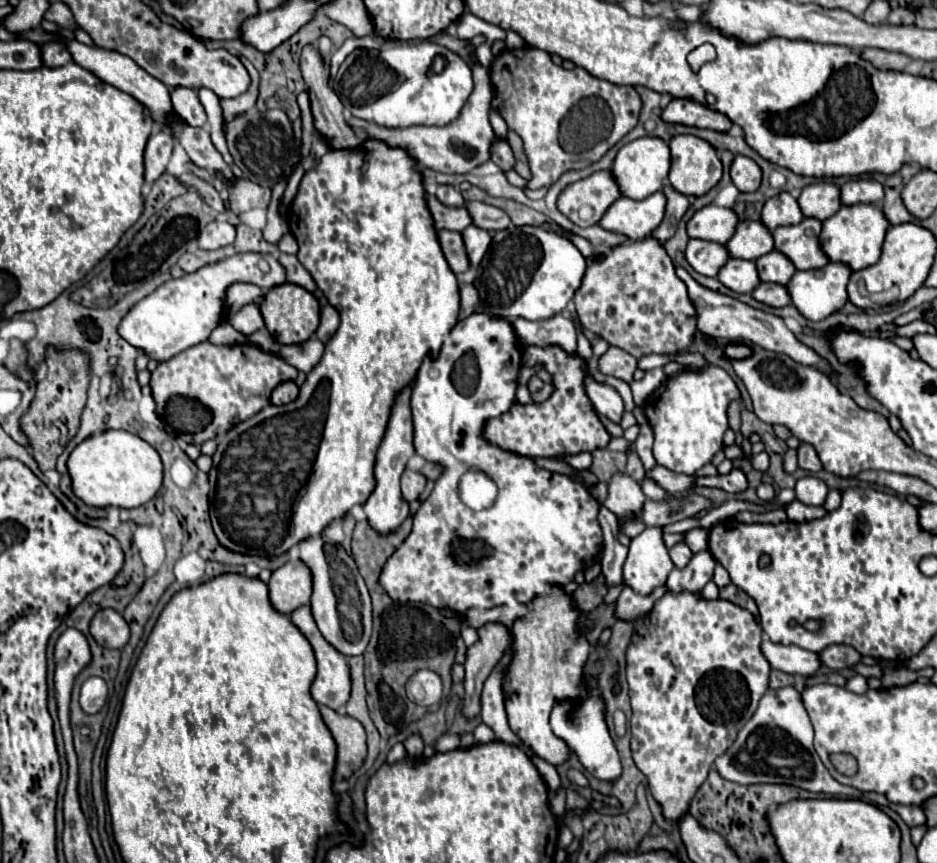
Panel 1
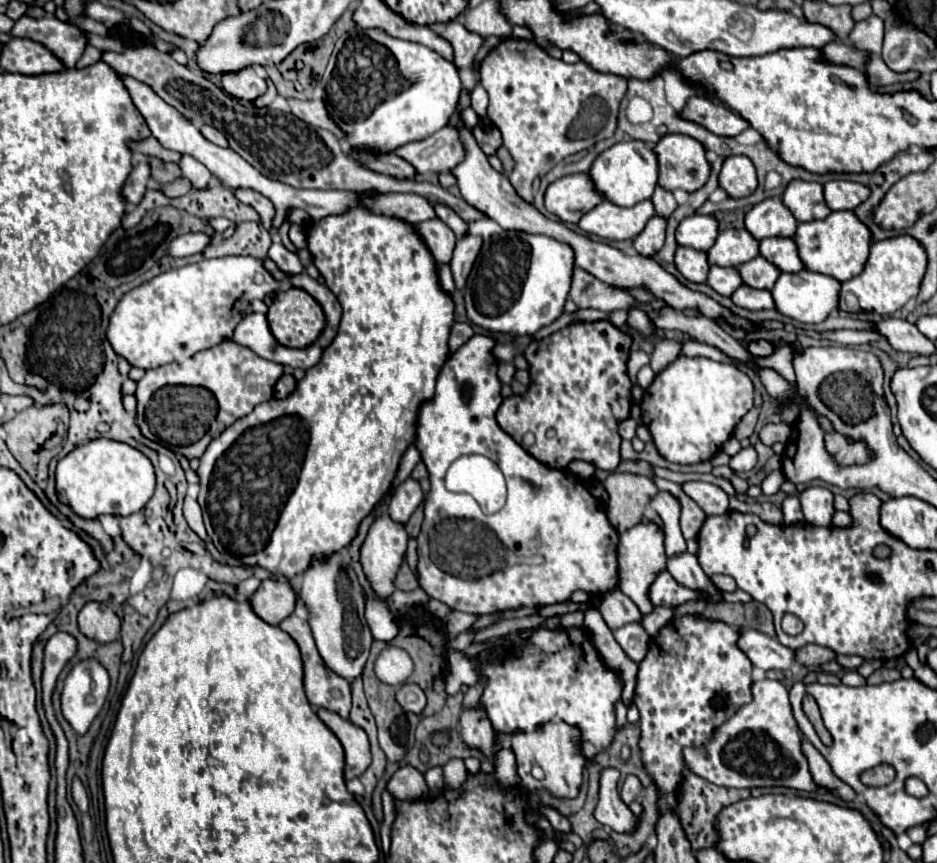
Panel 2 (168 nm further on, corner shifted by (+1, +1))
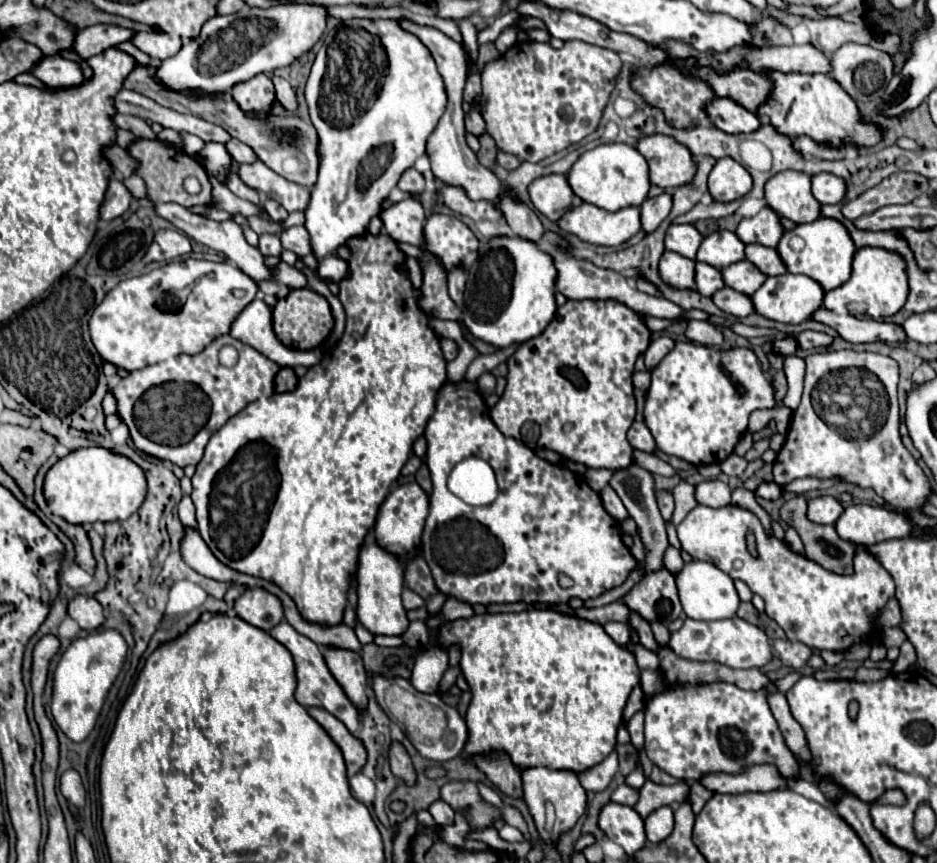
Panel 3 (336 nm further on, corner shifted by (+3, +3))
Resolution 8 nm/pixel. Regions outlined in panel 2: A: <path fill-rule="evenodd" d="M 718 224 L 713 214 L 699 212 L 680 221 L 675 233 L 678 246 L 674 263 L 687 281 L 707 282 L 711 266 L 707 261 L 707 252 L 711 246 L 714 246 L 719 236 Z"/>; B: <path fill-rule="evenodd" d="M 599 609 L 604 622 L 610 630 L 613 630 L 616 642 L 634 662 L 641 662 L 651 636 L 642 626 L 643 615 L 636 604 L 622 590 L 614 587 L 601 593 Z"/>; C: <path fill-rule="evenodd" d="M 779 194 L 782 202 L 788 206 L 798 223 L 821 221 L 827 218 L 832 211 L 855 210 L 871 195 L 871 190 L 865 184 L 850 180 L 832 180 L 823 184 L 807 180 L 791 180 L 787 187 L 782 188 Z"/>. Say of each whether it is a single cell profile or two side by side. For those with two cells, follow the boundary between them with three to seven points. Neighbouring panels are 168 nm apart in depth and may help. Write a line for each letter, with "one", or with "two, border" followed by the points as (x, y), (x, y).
A: two, border (678, 245), (687, 245), (691, 248), (701, 249), (706, 253)
B: two, border (640, 623), (635, 621), (628, 622), (618, 626), (613, 631)
C: two, border (823, 185), (822, 196), (825, 203), (833, 210)

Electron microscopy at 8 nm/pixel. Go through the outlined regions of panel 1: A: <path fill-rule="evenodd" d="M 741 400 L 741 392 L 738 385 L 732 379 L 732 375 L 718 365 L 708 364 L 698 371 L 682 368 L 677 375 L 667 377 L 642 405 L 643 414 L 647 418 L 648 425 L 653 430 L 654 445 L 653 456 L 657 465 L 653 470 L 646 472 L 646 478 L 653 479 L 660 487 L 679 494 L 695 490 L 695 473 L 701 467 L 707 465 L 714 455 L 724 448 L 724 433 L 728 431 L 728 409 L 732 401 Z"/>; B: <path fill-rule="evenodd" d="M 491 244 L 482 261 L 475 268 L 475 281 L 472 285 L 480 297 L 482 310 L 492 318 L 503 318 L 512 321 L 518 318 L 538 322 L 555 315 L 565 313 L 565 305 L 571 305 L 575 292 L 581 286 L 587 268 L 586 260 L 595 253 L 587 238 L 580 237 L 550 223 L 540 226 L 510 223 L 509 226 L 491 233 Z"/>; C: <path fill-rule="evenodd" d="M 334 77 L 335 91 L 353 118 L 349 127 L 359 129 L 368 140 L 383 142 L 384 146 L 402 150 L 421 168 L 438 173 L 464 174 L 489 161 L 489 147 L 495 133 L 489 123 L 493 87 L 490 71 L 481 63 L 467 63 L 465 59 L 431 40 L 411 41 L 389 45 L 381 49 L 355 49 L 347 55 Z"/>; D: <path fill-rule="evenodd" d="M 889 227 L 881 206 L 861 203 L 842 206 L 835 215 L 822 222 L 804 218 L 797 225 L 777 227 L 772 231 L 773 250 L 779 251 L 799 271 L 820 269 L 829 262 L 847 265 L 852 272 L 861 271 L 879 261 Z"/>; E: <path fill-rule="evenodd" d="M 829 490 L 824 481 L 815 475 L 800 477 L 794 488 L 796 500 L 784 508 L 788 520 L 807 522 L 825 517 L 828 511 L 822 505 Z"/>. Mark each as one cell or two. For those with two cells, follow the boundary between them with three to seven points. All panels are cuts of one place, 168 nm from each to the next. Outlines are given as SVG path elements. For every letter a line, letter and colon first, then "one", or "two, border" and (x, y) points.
A: two, border (657, 464), (661, 464), (676, 472), (692, 474), (694, 476)
B: two, border (539, 226), (564, 236), (586, 259)
C: two, border (471, 65), (472, 91), (458, 115), (445, 125), (389, 128), (363, 118), (353, 118)
D: two, border (821, 222), (818, 242), (822, 252), (830, 261)
E: two, border (796, 500), (807, 505), (821, 507)

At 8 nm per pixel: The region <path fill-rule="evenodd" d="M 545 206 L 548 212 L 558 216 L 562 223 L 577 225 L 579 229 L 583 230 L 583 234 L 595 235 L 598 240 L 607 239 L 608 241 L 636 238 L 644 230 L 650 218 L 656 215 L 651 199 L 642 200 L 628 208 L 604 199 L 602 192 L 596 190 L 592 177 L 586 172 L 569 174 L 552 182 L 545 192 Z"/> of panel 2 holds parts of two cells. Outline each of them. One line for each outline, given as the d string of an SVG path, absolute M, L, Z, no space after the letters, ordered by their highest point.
M589 173L569 174L548 186L545 192L545 206L562 223L578 225L582 215L603 202L602 192L596 190Z
M605 199L582 215L577 226L583 230L583 234L595 235L598 240L622 241L636 238L655 215L651 199L628 208Z

